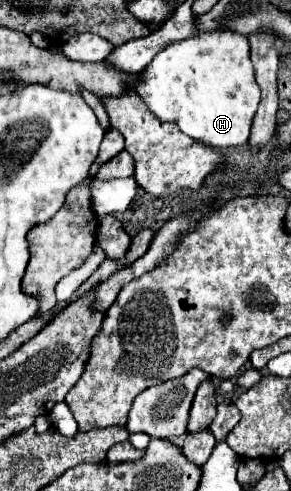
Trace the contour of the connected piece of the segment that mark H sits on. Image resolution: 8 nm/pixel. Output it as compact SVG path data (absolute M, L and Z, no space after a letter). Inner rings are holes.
M225 27L215 31L203 31L195 37L189 37L185 41L177 41L165 47L161 53L155 55L151 65L141 73L137 93L145 103L149 103L149 109L161 121L175 123L181 127L185 135L193 137L195 141L201 141L219 149L247 143L251 121L261 101L261 89L255 81L255 69L249 59L249 41L245 35Z

